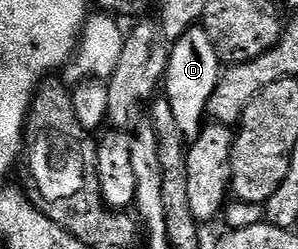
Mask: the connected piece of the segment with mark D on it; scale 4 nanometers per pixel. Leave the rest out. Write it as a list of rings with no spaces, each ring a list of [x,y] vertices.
[[[201,24],[190,26],[170,47],[167,55],[165,97],[169,100],[169,108],[173,108],[173,117],[177,120],[184,139],[194,140],[199,137],[207,118],[209,96],[213,96],[213,88],[217,88],[220,73],[219,53],[213,40],[209,40],[209,32],[205,32]]]

